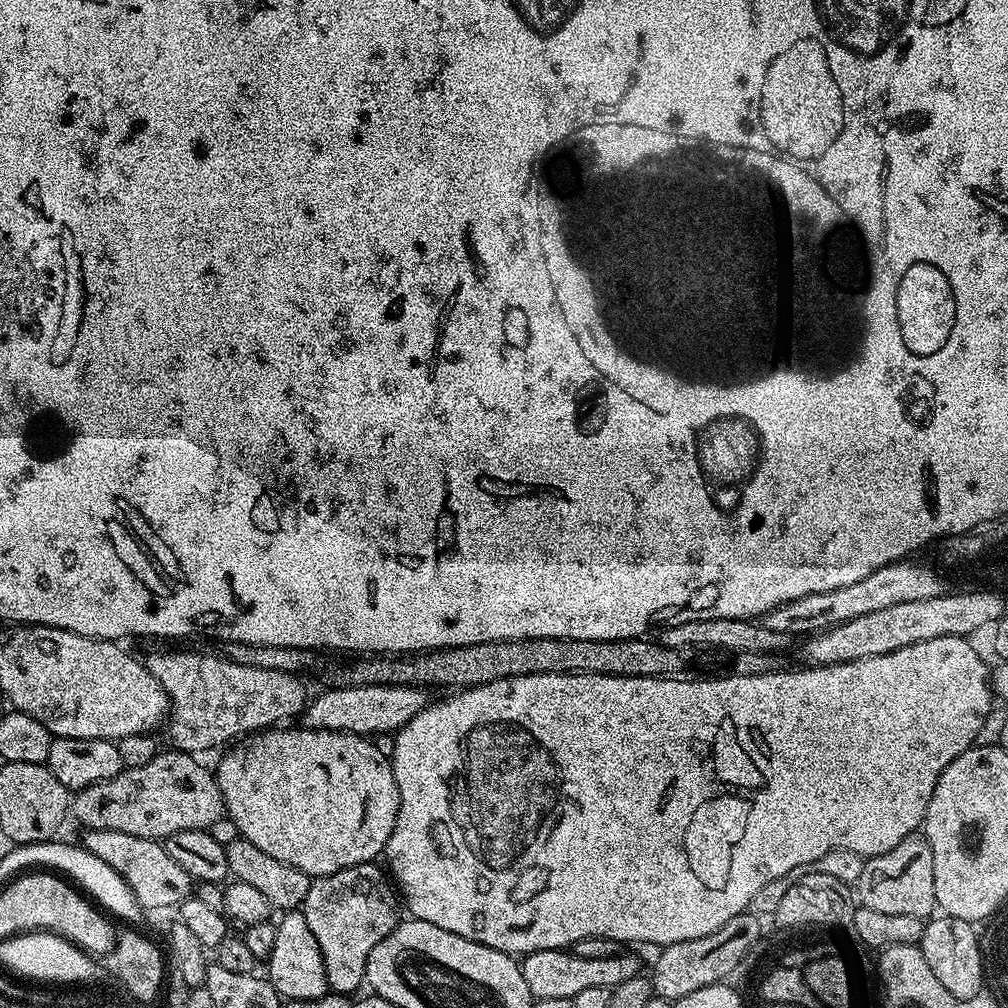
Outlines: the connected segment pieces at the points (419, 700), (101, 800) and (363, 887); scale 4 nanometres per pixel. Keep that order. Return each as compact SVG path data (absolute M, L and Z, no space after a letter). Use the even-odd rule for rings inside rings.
M391 684L390 686L354 686L353 688L328 688L321 696L313 695L303 713L305 728L325 728L331 732L353 732L355 736L376 738L379 732L395 734L414 714L430 703L423 687Z
M175 750L157 751L156 757L144 766L125 768L114 778L98 782L94 786L75 793L70 800L70 812L85 829L122 830L122 834L134 834L138 838L165 841L170 834L182 830L210 830L214 822L226 815L224 799L218 790L218 782L211 771L199 764L195 755Z
M376 862L355 864L329 876L317 876L304 899L302 911L306 918L306 926L310 926L310 931L318 942L318 950L322 950L322 962L326 966L326 978L331 991L352 994L359 984L365 983L364 975L370 950L374 950L374 946L378 946L378 942L382 942L386 934L395 930L402 919L402 904L398 899L397 889L386 875L385 869L381 865L380 869L378 865Z

